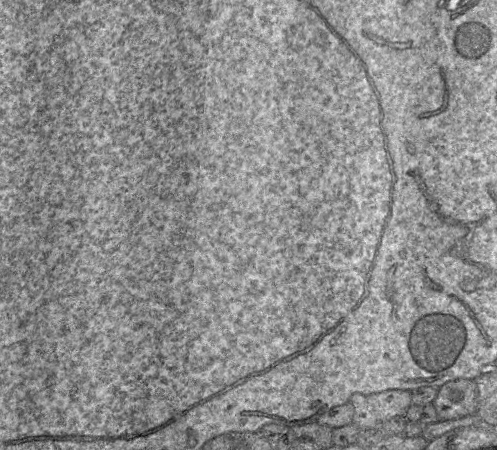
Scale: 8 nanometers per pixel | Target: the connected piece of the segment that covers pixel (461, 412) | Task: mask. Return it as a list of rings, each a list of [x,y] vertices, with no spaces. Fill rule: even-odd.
[[[456,379],[443,384],[432,402],[438,420],[454,420],[475,415],[478,409],[478,387],[475,379]]]

